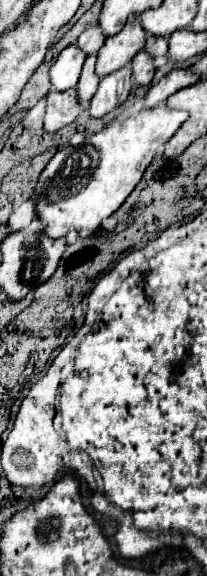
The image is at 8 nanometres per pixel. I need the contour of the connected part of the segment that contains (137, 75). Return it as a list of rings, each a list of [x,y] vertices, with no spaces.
[[[145,51],[137,53],[131,61],[131,67],[133,67],[133,81],[139,83],[139,85],[149,85],[151,79],[153,79],[153,73],[155,73],[155,65],[153,65],[153,57]]]

